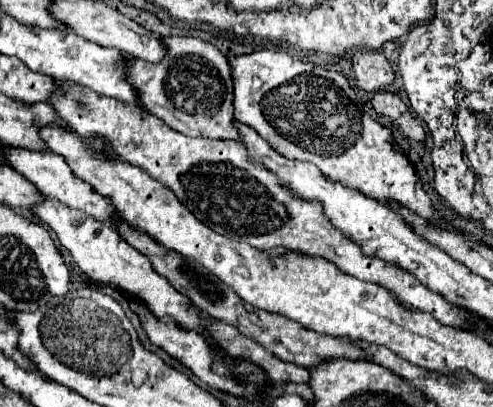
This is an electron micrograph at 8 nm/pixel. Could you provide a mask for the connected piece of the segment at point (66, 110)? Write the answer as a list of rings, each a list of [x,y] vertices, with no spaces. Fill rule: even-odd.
[[[66,84],[66,88],[70,88],[70,96],[78,96],[82,104],[86,104],[86,108],[78,108],[78,104],[70,100],[70,96],[54,100],[52,106],[74,132],[78,132],[82,138],[94,136],[110,142],[122,160],[142,168],[154,180],[170,188],[178,196],[178,200],[182,200],[182,204],[186,204],[186,208],[190,208],[190,212],[198,220],[202,220],[202,224],[214,228],[214,232],[262,250],[282,246],[286,250],[324,256],[326,260],[338,264],[338,268],[342,268],[344,272],[350,272],[360,280],[384,286],[406,306],[436,314],[436,318],[446,326],[470,328],[474,314],[448,304],[446,300],[442,300],[442,296],[418,284],[414,276],[402,272],[402,268],[362,254],[362,250],[358,250],[358,244],[352,244],[348,236],[338,232],[322,216],[318,202],[306,202],[290,196],[290,192],[286,192],[286,188],[282,188],[278,180],[274,180],[274,176],[270,176],[270,172],[262,168],[262,164],[250,164],[246,148],[242,148],[240,142],[190,138],[174,132],[156,116],[142,116],[142,112],[134,112],[134,108],[118,104],[118,100],[94,96],[94,92],[86,92],[86,88],[78,84]]]

